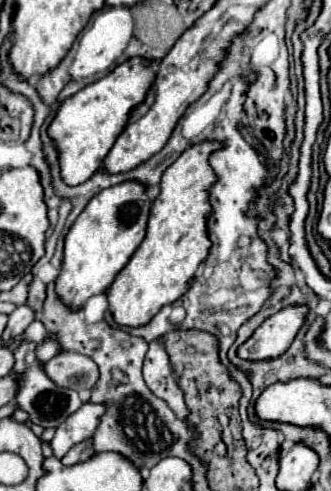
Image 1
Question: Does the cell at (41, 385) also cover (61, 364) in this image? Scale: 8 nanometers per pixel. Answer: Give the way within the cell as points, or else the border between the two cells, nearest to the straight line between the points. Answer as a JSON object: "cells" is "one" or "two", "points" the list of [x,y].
{"cells":"two","points":[[43,367],[46,375],[56,385],[78,392]]}

